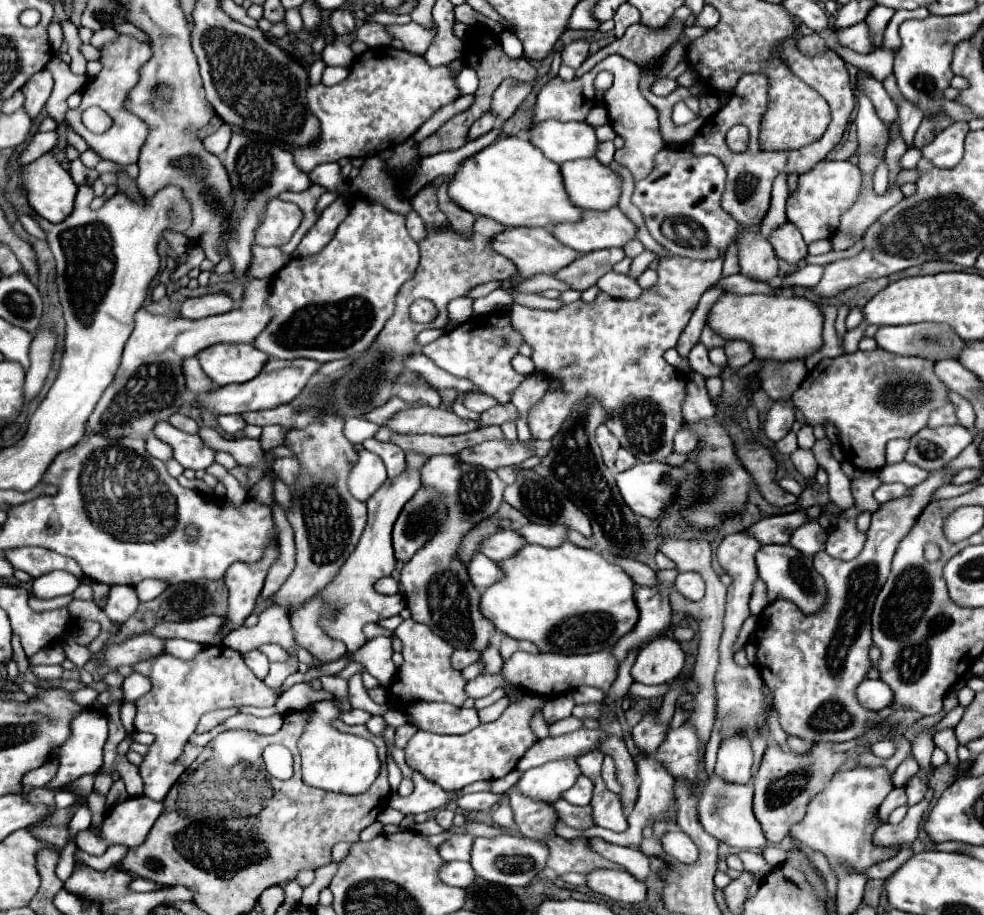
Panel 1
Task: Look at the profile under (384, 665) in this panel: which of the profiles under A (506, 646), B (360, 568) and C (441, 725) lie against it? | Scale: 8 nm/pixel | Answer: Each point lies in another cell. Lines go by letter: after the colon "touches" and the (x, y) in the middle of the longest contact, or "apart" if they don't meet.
A: apart
B: touches (359, 648)
C: apart

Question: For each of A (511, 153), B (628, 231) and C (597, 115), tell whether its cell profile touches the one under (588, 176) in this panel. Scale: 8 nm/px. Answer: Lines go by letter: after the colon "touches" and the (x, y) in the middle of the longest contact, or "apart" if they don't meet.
A: touches (567, 192)
B: touches (600, 210)
C: apart

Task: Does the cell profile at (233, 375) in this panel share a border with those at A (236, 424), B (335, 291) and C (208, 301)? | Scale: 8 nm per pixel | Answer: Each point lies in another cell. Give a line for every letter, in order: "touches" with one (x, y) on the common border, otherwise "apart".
A: apart
B: touches (260, 349)
C: apart

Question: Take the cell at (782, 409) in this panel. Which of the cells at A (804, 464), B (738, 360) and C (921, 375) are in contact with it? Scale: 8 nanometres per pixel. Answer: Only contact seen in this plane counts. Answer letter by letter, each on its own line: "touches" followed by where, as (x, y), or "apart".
A: apart
B: apart
C: touches (793, 404)

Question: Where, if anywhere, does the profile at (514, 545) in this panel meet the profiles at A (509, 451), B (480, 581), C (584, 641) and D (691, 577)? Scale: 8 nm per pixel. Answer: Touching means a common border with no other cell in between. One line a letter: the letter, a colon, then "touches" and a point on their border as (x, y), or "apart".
A: apart
B: touches (488, 557)
C: touches (514, 555)
D: apart

